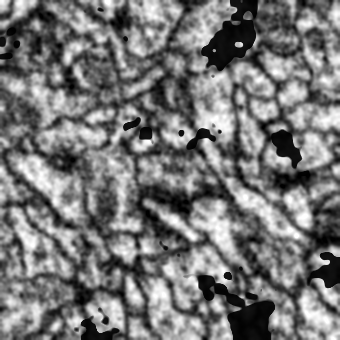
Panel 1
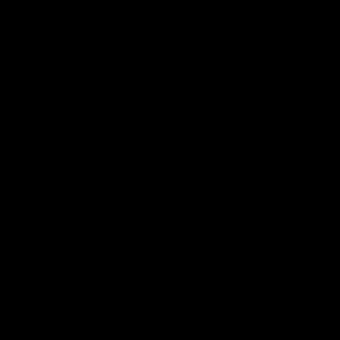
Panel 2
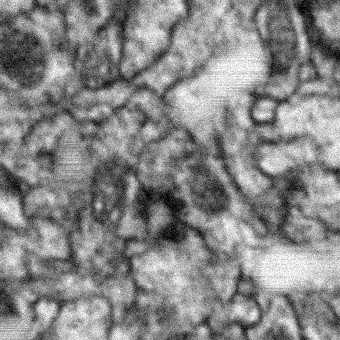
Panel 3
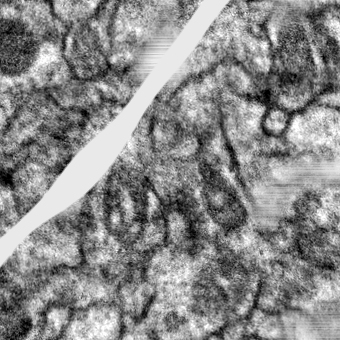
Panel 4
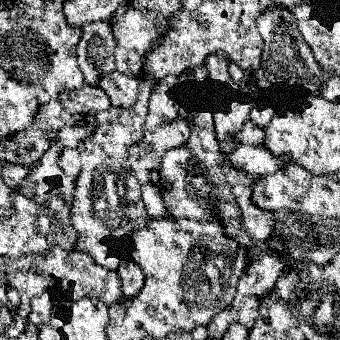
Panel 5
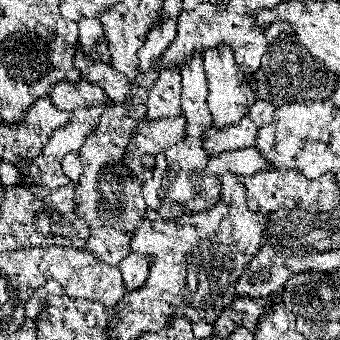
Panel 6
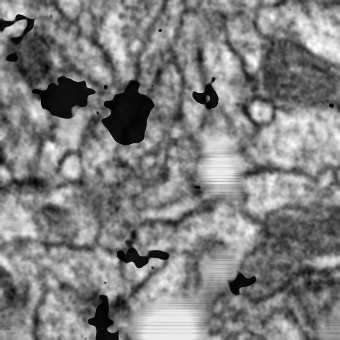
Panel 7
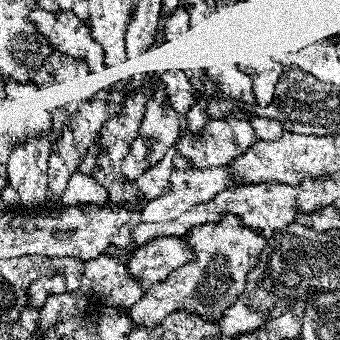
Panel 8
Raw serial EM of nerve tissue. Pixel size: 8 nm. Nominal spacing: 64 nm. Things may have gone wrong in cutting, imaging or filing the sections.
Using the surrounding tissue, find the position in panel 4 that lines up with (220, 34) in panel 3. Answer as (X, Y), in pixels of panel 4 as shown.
(228, 40)

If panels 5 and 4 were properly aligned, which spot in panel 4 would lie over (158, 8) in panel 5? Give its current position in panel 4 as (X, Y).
(150, 2)

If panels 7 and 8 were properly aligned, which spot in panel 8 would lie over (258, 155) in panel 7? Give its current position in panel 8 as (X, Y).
(264, 169)

